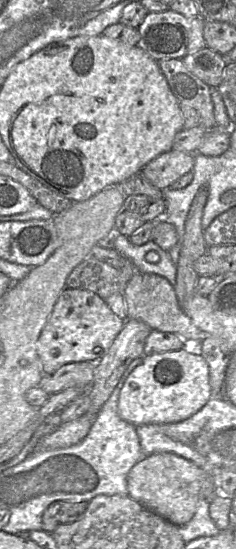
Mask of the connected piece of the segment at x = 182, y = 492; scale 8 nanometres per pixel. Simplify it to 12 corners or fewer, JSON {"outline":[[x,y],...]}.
{"outline":[[174,453],[127,476],[128,496],[176,526],[216,487]]}

